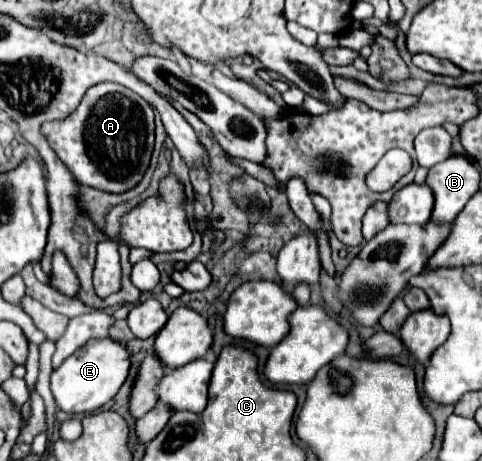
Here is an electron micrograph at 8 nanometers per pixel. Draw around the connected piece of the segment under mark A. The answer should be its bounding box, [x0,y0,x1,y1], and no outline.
[41,82,153,192]

